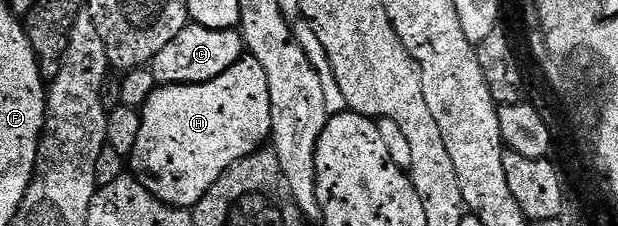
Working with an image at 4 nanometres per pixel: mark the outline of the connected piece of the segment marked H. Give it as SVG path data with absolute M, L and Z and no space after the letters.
M243 56L235 64L231 64L231 68L227 68L227 72L223 72L219 76L215 76L215 80L207 80L206 82L192 82L191 84L179 84L178 86L158 85L146 100L145 105L140 107L141 123L139 124L139 137L135 140L135 148L132 154L128 155L127 166L131 171L132 177L151 194L151 196L165 202L172 207L192 208L197 205L199 200L203 200L203 196L211 188L211 184L215 184L215 180L219 180L219 176L223 176L223 172L227 172L227 168L231 168L231 164L235 164L241 158L253 154L262 149L270 141L269 133L271 132L271 92L267 88L267 72L263 72L263 64L259 64L259 60L255 60L251 56Z

